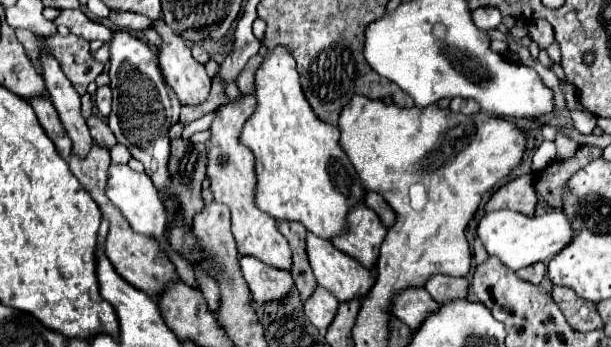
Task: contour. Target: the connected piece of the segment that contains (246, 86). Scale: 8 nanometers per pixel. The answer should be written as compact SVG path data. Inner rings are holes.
M254 56L252 60L248 60L244 72L238 76L236 84L244 94L252 94L252 80L254 80L254 72L256 72L256 64L262 60L262 56Z

